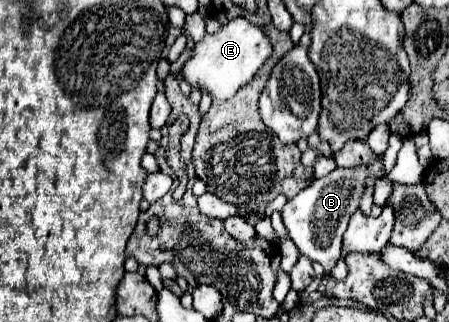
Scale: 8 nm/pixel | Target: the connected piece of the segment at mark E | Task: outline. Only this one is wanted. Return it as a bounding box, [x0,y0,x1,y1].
[182,18,272,102]

